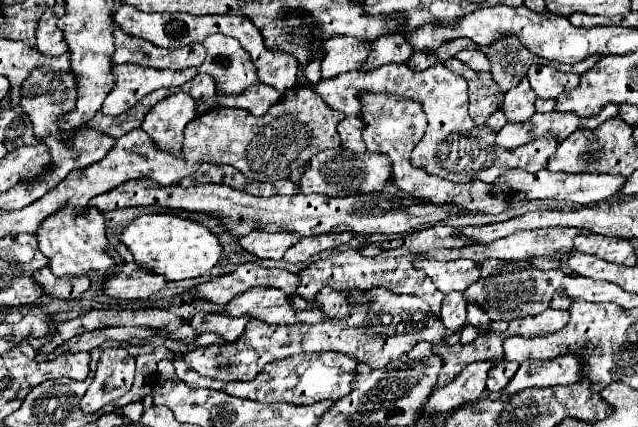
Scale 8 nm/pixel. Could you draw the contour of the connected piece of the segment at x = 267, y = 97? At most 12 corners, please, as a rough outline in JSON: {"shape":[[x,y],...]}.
{"shape":[[254,85],[238,97],[218,95],[218,107],[264,115],[280,97],[268,85]]}

